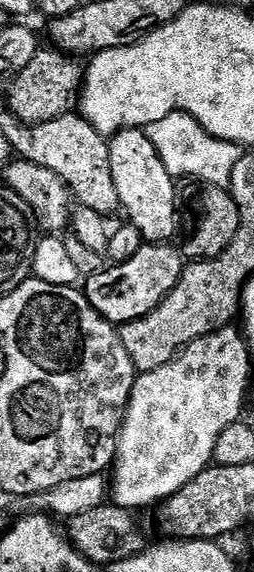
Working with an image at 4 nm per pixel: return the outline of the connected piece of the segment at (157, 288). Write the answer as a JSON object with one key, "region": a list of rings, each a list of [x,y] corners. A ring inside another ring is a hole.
{"region":[[[144,244],[132,259],[108,265],[98,274],[86,279],[85,293],[89,304],[107,322],[122,324],[132,322],[157,308],[173,292],[177,280],[181,280],[185,259],[171,244]]]}

